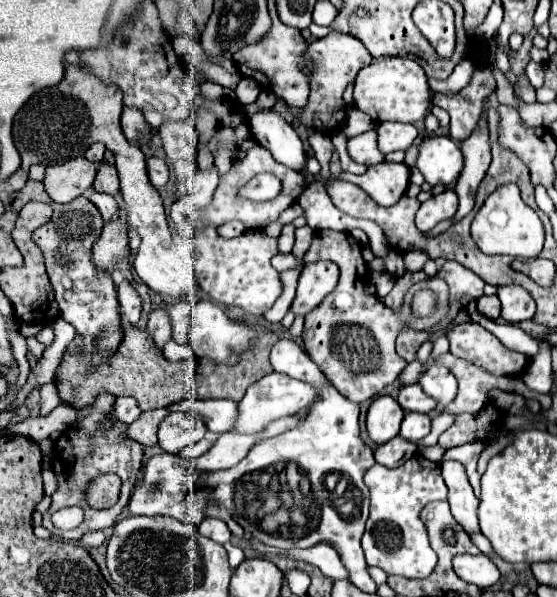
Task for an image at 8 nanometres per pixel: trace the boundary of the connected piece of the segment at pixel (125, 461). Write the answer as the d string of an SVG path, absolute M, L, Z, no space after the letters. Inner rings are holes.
M100 394L98 400L96 400L96 406L92 406L92 414L90 414L88 418L76 422L76 426L72 426L70 430L66 430L66 432L60 436L60 440L56 440L56 444L54 444L52 466L54 466L54 472L56 472L56 478L58 478L58 484L60 484L60 486L58 486L58 492L52 496L52 506L50 506L50 510L44 514L42 526L48 528L54 536L58 536L58 538L62 538L62 540L74 540L74 542L76 542L76 540L80 540L80 536L84 536L86 532L106 530L106 528L114 526L116 520L118 520L118 516L120 516L120 512L122 512L122 508L128 504L128 498L130 498L130 494L132 494L132 488L134 488L134 482L136 482L136 472L138 472L140 466L142 466L142 446L136 444L136 442L132 442L130 438L126 438L126 428L128 428L126 424L122 424L122 422L110 422L110 420L106 418L108 412L112 410L112 404L114 404L114 398L112 398L112 396ZM100 418L104 420L104 428L100 430L98 438L90 444L88 434L90 434L92 430L98 432L96 424L98 424ZM100 474L118 474L118 476L122 478L120 498L118 498L116 506L112 506L110 510L96 510L96 508L88 506L88 502L86 502L86 498L84 498L84 492L86 492L86 488L88 488L88 482L92 482L92 480L98 478ZM64 506L80 506L80 508L86 512L84 522L82 522L78 528L68 530L68 532L66 532L66 530L58 530L58 528L52 524L52 520L50 520L50 516L52 516L56 510L64 508Z

